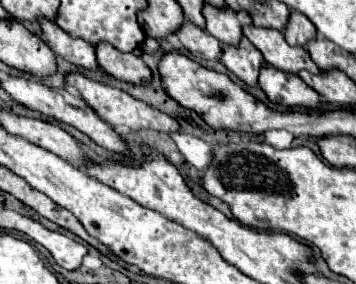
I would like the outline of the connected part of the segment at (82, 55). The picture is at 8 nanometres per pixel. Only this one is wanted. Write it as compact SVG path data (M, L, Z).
M38 18L38 24L42 28L40 38L50 46L50 50L54 54L58 54L58 56L66 58L68 62L82 66L82 68L98 68L94 46L90 46L90 42L80 40L80 38L72 38L62 28L58 28L52 20Z

